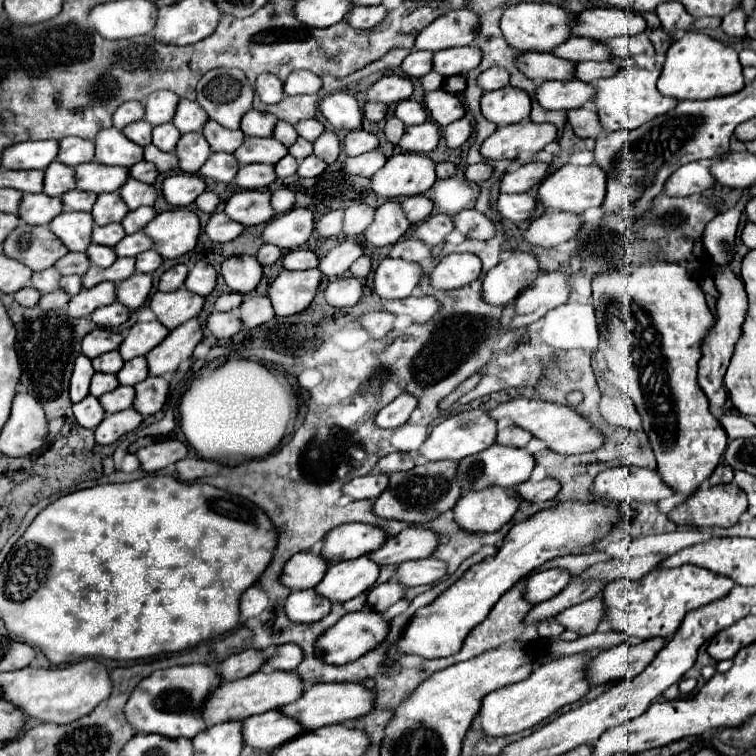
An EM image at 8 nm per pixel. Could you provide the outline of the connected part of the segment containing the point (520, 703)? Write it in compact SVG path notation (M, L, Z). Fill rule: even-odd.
M583 653L583 657L563 657L561 661L547 661L545 665L539 665L525 681L505 685L481 701L481 729L489 737L499 735L511 735L519 733L523 729L529 729L561 709L563 705L575 703L581 697L587 695L591 689L591 681L587 677L589 659L593 659L597 653Z

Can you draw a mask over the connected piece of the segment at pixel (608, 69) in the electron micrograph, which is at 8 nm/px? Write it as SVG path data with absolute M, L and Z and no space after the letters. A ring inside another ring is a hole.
M583 61L577 65L575 69L575 77L579 81L585 81L585 83L593 83L597 79L603 79L603 77L613 77L613 73L617 73L619 67L611 61L603 61L603 63L595 63L595 61Z

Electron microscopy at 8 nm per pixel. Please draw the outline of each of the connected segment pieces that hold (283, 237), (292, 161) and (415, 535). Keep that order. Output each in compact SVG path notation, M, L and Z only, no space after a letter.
M295 207L287 213L275 215L265 231L263 231L263 241L281 247L283 251L291 251L301 247L313 231L313 211L311 209L301 209Z
M285 155L281 161L275 163L275 171L277 171L277 177L289 177L289 175L295 175L297 173L297 159L291 157L291 155Z
M407 527L399 535L389 537L385 545L369 553L369 557L375 559L379 565L385 565L385 563L399 565L403 561L431 557L439 543L441 543L439 533L423 527Z

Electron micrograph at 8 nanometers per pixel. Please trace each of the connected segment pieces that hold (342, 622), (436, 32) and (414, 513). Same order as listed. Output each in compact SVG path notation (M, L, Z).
M361 609L355 613L347 613L331 629L327 629L323 637L317 641L317 651L325 659L325 663L333 663L333 665L351 663L359 659L361 655L365 655L367 651L381 645L387 633L389 633L389 621L385 621L381 613L371 611L371 609Z
M451 9L445 15L437 17L433 23L429 23L419 35L417 35L417 49L427 51L441 51L461 45L471 45L479 33L477 25L477 13L471 9Z
M431 461L425 465L417 465L411 471L393 473L389 477L389 487L375 499L373 511L385 519L399 519L407 523L427 523L437 515L455 507L461 497L461 489L457 485L457 463L455 461Z

